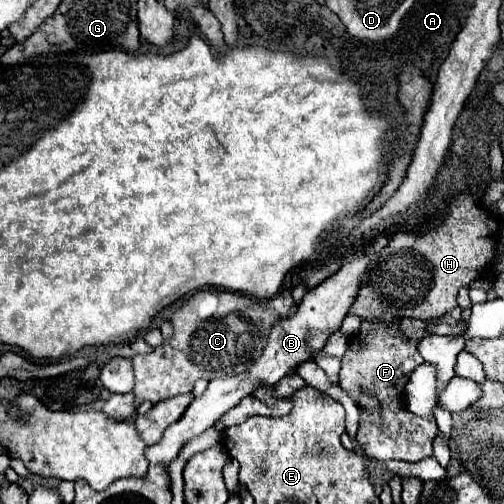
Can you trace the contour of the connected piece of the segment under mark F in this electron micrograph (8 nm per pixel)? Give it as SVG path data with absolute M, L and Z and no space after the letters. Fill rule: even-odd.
M396 318L391 324L363 320L359 334L349 342L341 360L339 384L349 392L359 408L365 410L361 416L361 430L355 438L371 458L419 462L433 454L431 442L437 434L435 418L415 416L403 402L403 390L409 374L423 364L423 358L417 352L417 342L427 336L425 326L425 322L411 318Z

